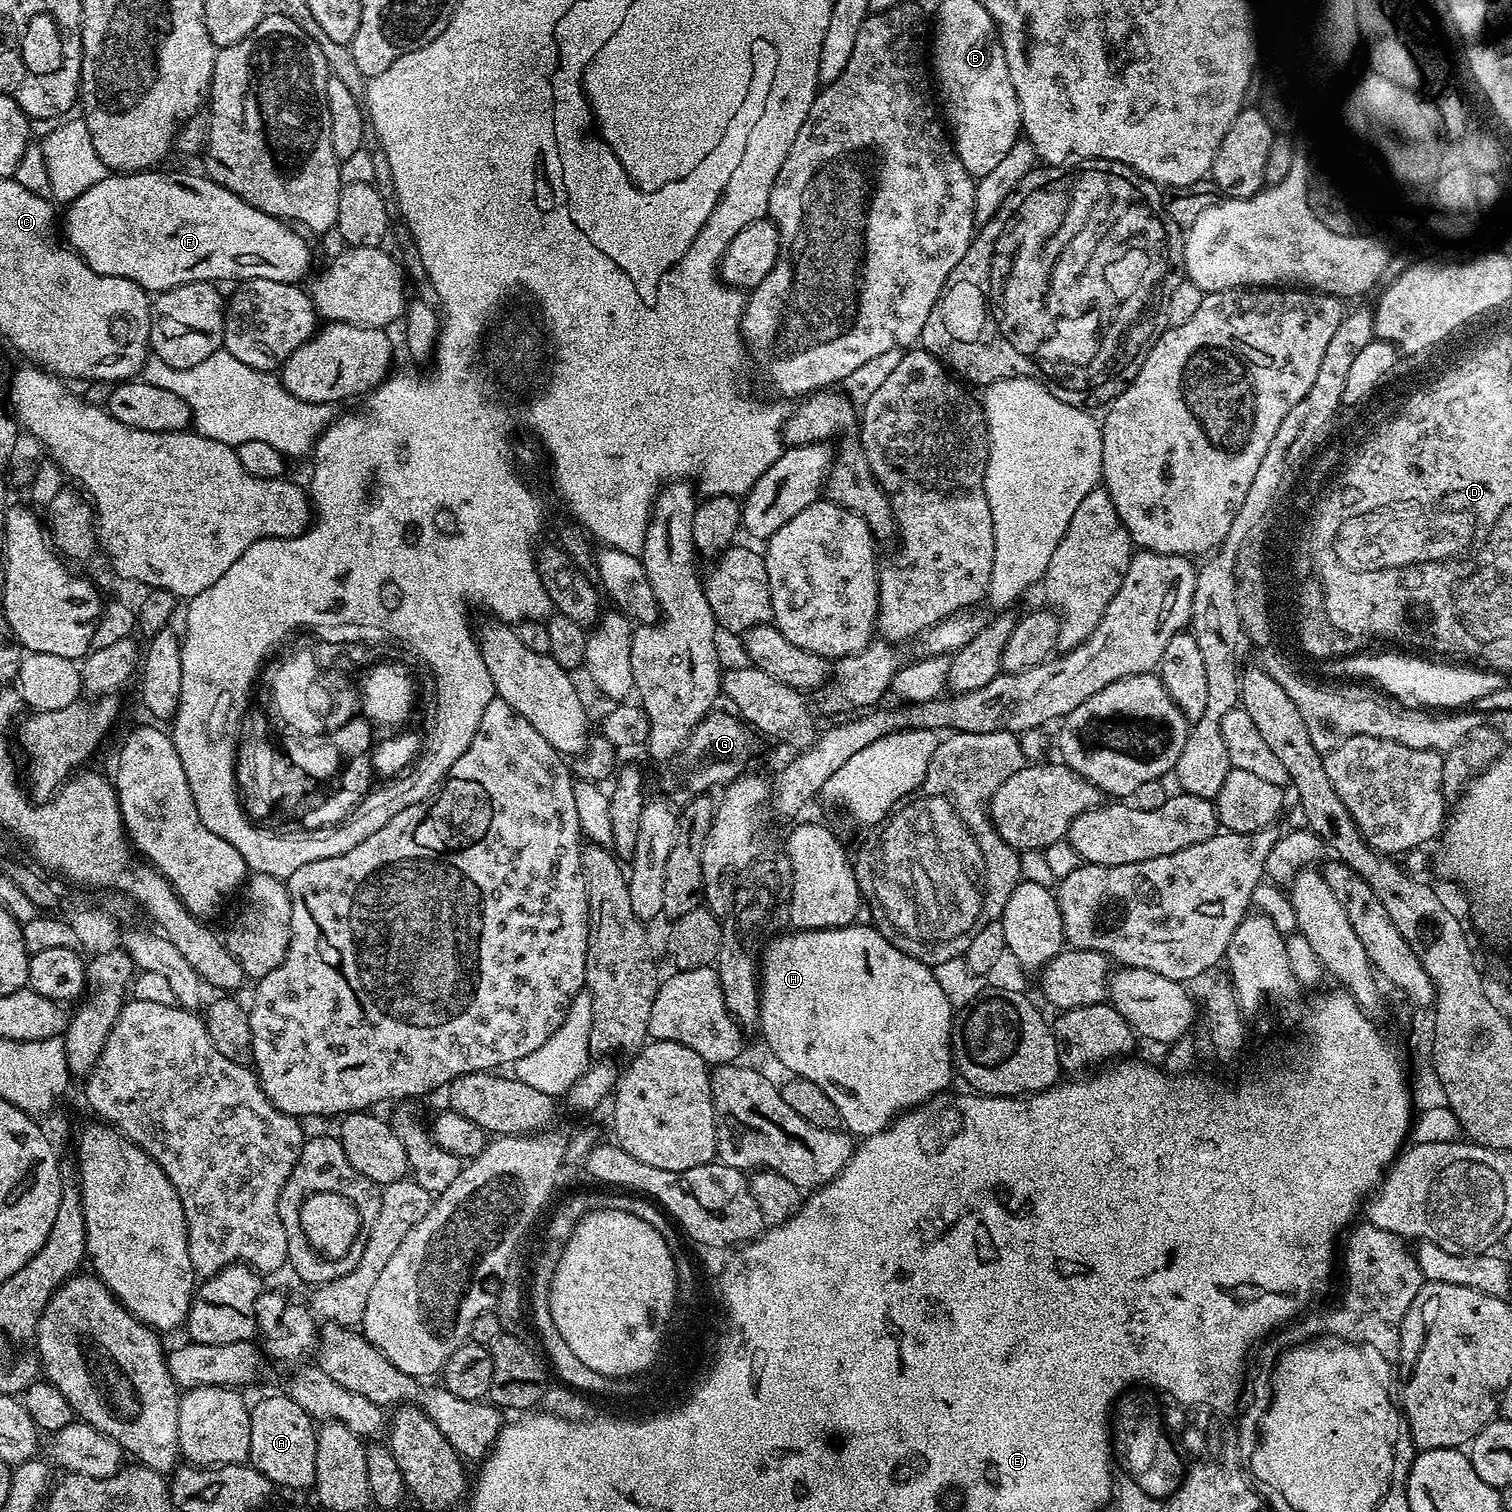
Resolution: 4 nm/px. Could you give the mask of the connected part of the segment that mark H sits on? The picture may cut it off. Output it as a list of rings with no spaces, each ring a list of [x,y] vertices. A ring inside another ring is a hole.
[[[857,922],[847,924],[845,928],[806,928],[803,930],[784,930],[772,937],[764,945],[760,958],[760,1022],[758,1032],[764,1035],[770,1051],[776,1055],[776,1060],[794,1076],[801,1076],[814,1086],[822,1086],[834,1106],[838,1106],[840,1123],[853,1137],[863,1138],[873,1136],[888,1127],[901,1112],[923,1104],[932,1096],[949,1087],[954,1080],[954,1065],[952,1063],[952,1017],[954,1009],[942,992],[935,974],[929,965],[918,962],[910,954],[898,950],[888,941],[879,927],[871,928],[868,924]]]

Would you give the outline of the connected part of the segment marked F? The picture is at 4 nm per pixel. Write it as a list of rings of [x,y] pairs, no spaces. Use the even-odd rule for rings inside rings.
[[[164,170],[106,175],[67,205],[68,213],[62,216],[63,235],[64,232],[68,235],[68,247],[87,262],[90,270],[103,276],[130,278],[149,294],[196,281],[243,282],[270,278],[270,282],[300,284],[311,270],[312,252],[291,223],[250,206],[250,202],[218,186],[218,182],[209,180],[207,175],[160,171]]]

